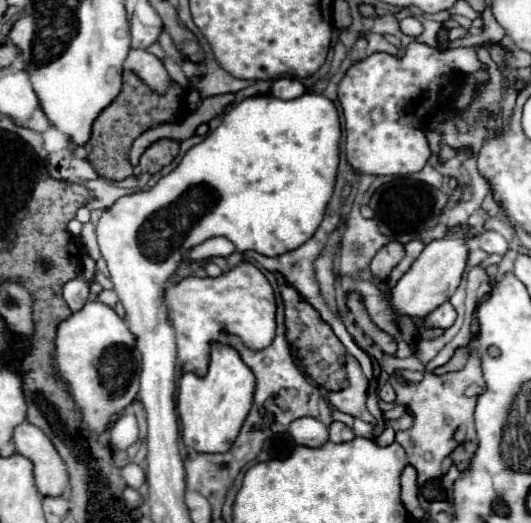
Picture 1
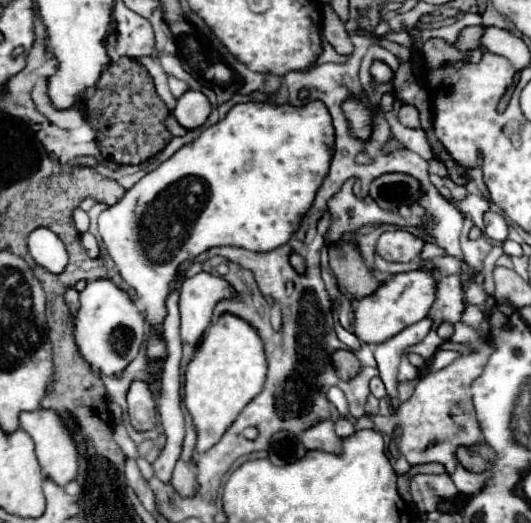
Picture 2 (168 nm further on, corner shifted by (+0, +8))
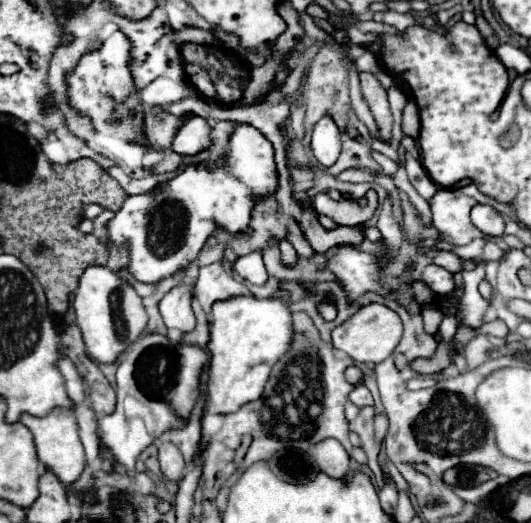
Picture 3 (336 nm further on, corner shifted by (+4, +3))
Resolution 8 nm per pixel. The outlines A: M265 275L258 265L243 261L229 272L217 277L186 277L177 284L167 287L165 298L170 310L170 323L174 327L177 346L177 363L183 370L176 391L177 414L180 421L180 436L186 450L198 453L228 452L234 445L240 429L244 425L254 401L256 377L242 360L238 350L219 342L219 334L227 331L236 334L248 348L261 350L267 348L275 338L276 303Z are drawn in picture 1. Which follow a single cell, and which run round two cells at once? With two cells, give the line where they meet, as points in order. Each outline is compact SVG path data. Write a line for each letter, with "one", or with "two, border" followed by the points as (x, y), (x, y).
A: two, border (218, 341), (209, 344), (207, 368), (202, 374), (193, 371), (183, 373)

